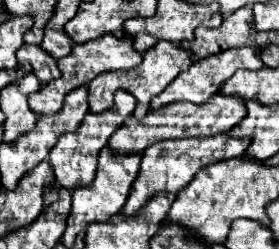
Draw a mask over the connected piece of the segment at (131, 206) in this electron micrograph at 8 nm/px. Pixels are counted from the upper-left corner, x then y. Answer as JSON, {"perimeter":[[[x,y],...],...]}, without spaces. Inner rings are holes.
{"perimeter":[[[215,134],[209,138],[207,136],[195,136],[195,138],[185,138],[185,140],[159,140],[159,142],[151,144],[143,152],[141,170],[139,170],[139,176],[137,176],[133,188],[131,188],[131,194],[127,198],[123,212],[135,214],[157,192],[167,190],[167,192],[177,194],[195,178],[195,174],[203,166],[209,166],[213,162],[221,162],[221,160],[227,160],[233,156],[241,156],[249,144],[251,144],[251,138],[233,138],[229,134]]]}

